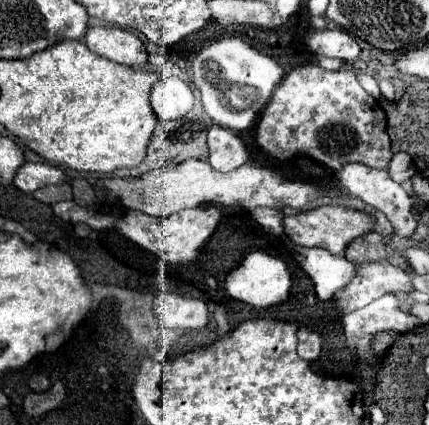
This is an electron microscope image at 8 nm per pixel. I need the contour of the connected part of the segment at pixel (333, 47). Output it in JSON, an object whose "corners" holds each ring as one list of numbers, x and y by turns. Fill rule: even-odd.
{"corners":[[340,28,316,32,314,36,310,36,308,46,314,54,328,56,328,58,338,58,338,60,344,60,344,62,350,62,350,60,358,58,358,54,360,54,360,48,358,48,356,40]]}

